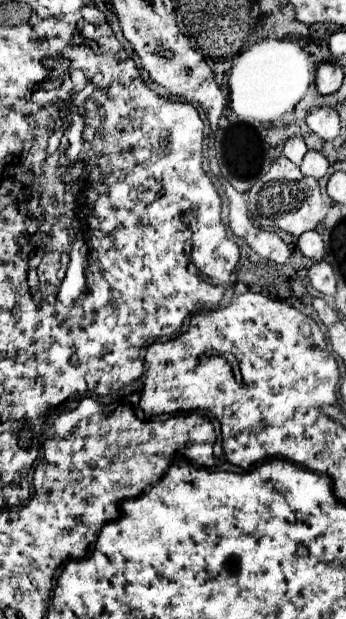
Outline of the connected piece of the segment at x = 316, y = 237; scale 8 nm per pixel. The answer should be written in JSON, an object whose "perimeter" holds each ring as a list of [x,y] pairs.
{"perimeter":[[[312,230],[312,232],[306,232],[298,238],[298,248],[300,252],[306,256],[306,258],[312,258],[312,260],[322,260],[324,258],[324,244],[322,244],[322,236]]]}

